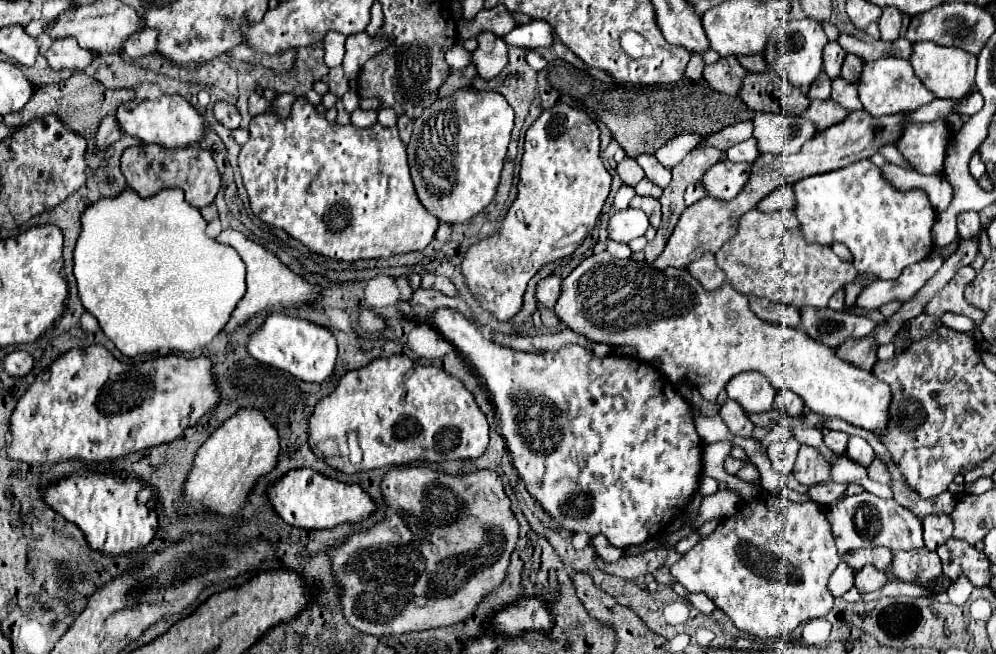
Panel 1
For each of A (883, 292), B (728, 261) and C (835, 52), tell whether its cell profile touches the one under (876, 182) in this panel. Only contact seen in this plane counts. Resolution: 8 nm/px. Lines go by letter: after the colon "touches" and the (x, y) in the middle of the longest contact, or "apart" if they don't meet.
A: touches (907, 267)
B: touches (804, 236)
C: apart

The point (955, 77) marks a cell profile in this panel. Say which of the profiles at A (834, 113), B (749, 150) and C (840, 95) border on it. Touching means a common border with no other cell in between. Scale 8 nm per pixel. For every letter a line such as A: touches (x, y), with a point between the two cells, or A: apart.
A: apart
B: apart
C: apart

